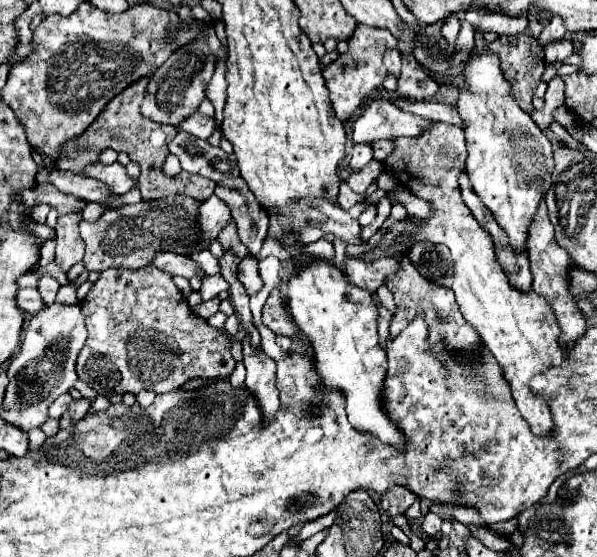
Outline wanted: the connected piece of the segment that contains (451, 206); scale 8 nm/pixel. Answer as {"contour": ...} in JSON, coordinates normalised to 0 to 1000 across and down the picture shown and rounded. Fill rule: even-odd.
{"contour":[[[734,219],[724,223],[724,230],[707,244],[667,248],[663,269],[643,287],[643,294],[647,305],[673,323],[690,348],[727,366],[727,388],[707,395],[687,424],[693,431],[710,427],[720,434],[740,434],[754,445],[760,470],[757,521],[764,528],[774,567],[797,589],[814,625],[834,646],[844,679],[858,697],[858,715],[864,718],[864,729],[874,750],[888,761],[891,776],[898,783],[921,783],[928,772],[928,754],[918,718],[911,711],[901,715],[901,707],[891,707],[888,682],[898,671],[908,671],[918,661],[938,657],[945,650],[945,632],[935,614],[941,592],[931,582],[921,546],[915,546],[908,531],[891,521],[881,528],[868,524],[851,510],[851,499],[831,467],[824,427],[804,409],[771,352],[767,316],[781,309],[777,233]]]}

